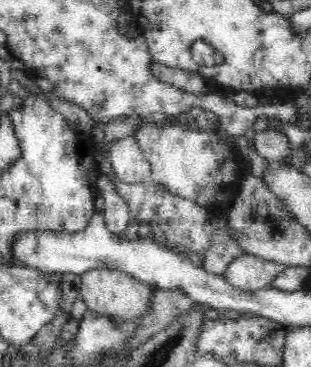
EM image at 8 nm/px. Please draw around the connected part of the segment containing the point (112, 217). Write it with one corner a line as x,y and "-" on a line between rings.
104,171
97,180
98,192
102,193
105,202
102,216
105,219
106,228
120,235
128,228
131,217
126,201
120,196
111,179
110,173

